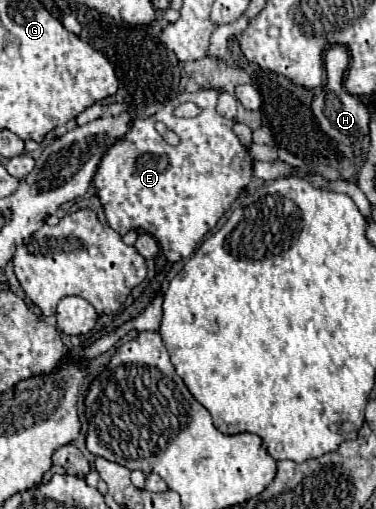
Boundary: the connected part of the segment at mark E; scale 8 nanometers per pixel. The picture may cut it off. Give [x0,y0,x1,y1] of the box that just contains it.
[93,89,253,261]

